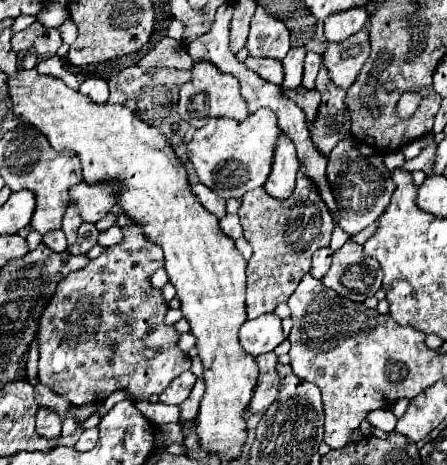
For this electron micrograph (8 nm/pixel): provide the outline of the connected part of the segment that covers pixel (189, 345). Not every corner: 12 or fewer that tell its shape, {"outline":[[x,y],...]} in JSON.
{"outline":[[180,334],[180,350],[194,358],[198,354],[194,334]]}

